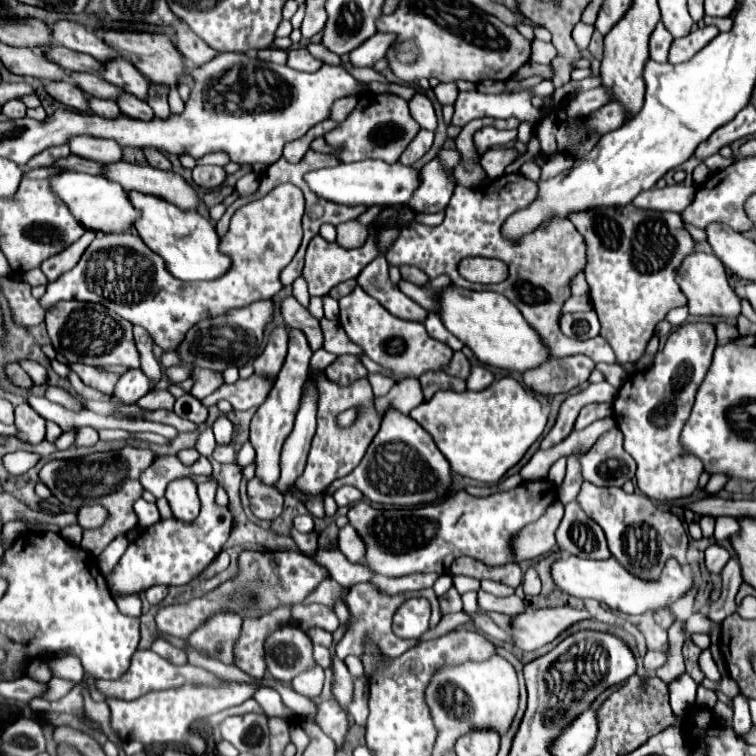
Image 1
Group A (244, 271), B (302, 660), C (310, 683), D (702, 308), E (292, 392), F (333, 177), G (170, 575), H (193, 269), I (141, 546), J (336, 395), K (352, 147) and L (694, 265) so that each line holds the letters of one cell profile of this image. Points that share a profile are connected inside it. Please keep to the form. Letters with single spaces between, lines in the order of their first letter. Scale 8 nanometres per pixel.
A
B
C
D L
E
F
G I
H
J
K

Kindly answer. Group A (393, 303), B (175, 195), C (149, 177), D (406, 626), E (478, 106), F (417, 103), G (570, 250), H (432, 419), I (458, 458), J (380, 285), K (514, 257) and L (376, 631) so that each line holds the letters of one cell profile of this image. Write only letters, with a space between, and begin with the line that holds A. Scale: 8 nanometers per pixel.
A J
B C
D
E
F
G K
H I
L

